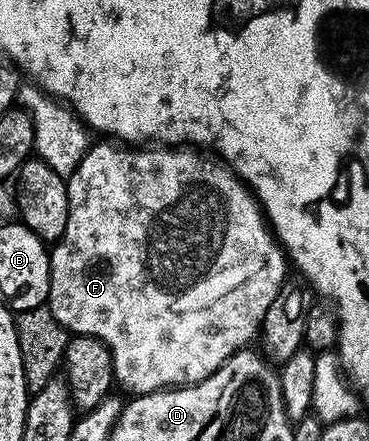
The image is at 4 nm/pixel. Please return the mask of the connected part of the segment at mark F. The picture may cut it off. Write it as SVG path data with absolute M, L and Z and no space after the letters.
M124 143L104 144L108 145L93 144L91 148L89 148L87 155L82 159L82 163L78 163L78 167L72 172L72 176L67 178L70 215L66 219L66 231L62 235L62 239L55 242L50 249L48 259L48 266L50 267L50 287L48 288L48 300L46 302L48 310L52 312L54 319L58 319L58 323L62 323L68 328L69 334L82 337L96 337L107 347L112 356L112 376L115 384L119 386L119 388L121 385L122 388L129 389L129 394L139 395L141 393L153 393L159 389L171 389L182 385L193 385L202 379L206 379L214 371L218 371L218 367L222 367L222 363L226 363L226 359L230 359L234 356L239 349L249 348L249 346L253 344L252 340L257 340L260 326L264 323L266 307L270 307L270 303L274 303L274 295L278 295L278 291L283 287L286 280L286 274L284 274L286 254L284 250L280 248L280 243L276 240L265 218L264 210L260 208L260 202L257 201L252 190L244 184L242 178L232 170L228 162L221 161L219 157L209 155L207 152L197 151L192 147L129 147Z

